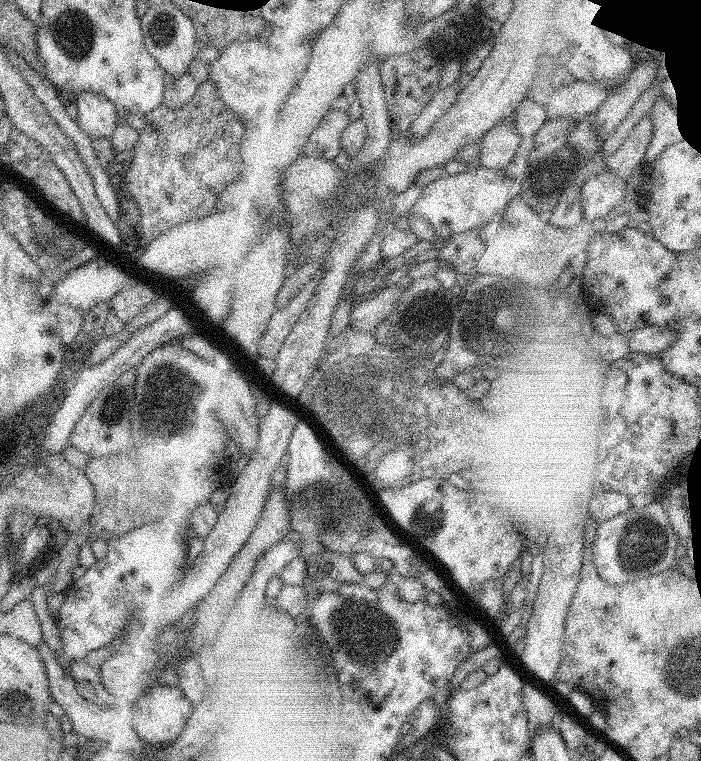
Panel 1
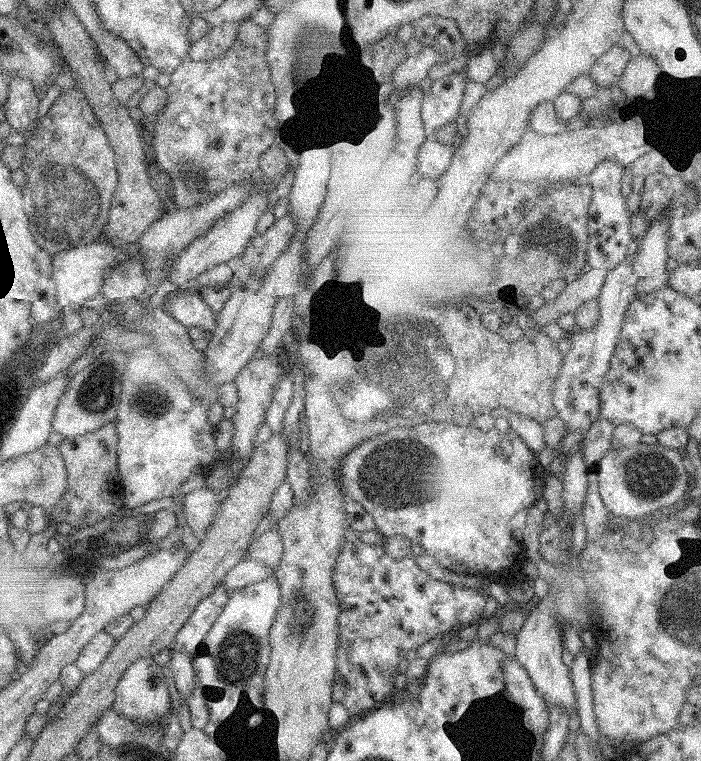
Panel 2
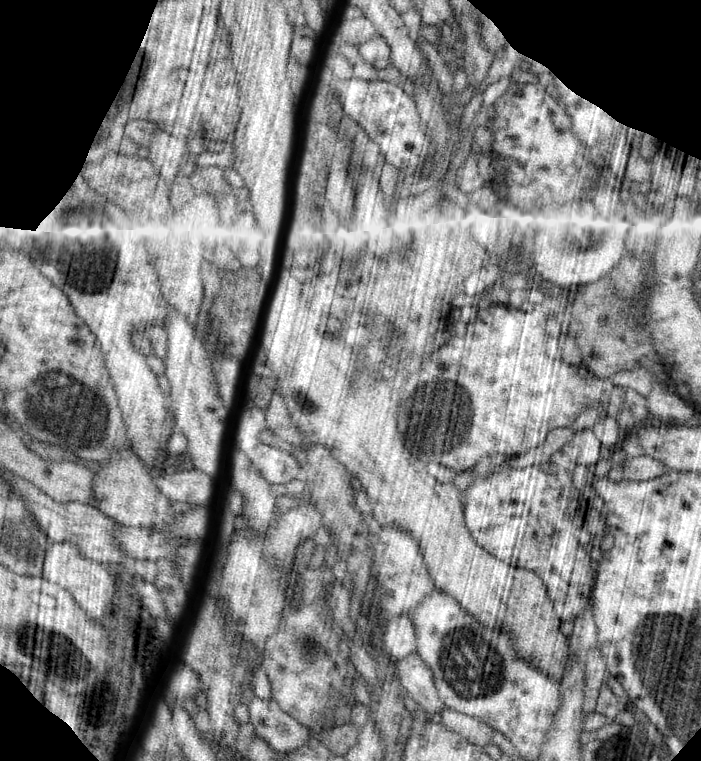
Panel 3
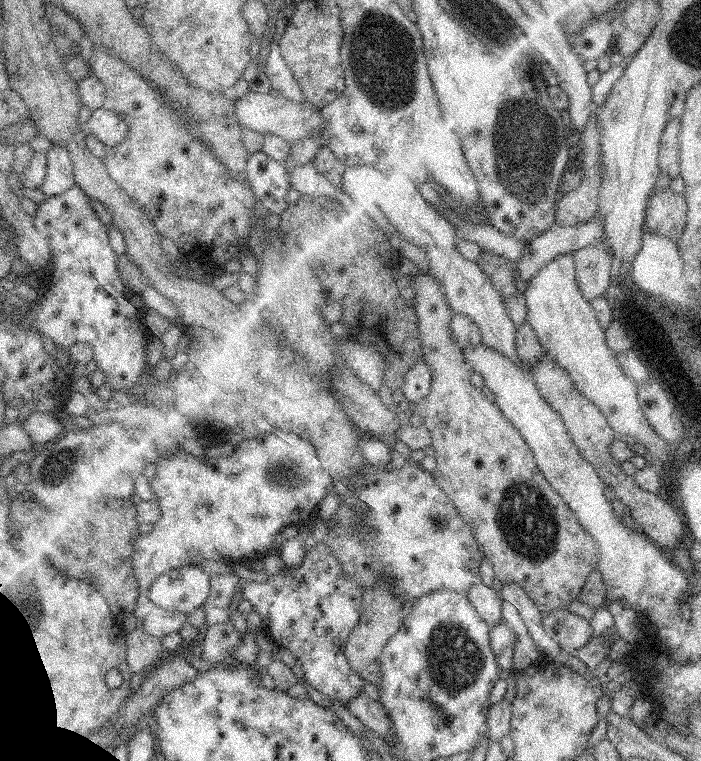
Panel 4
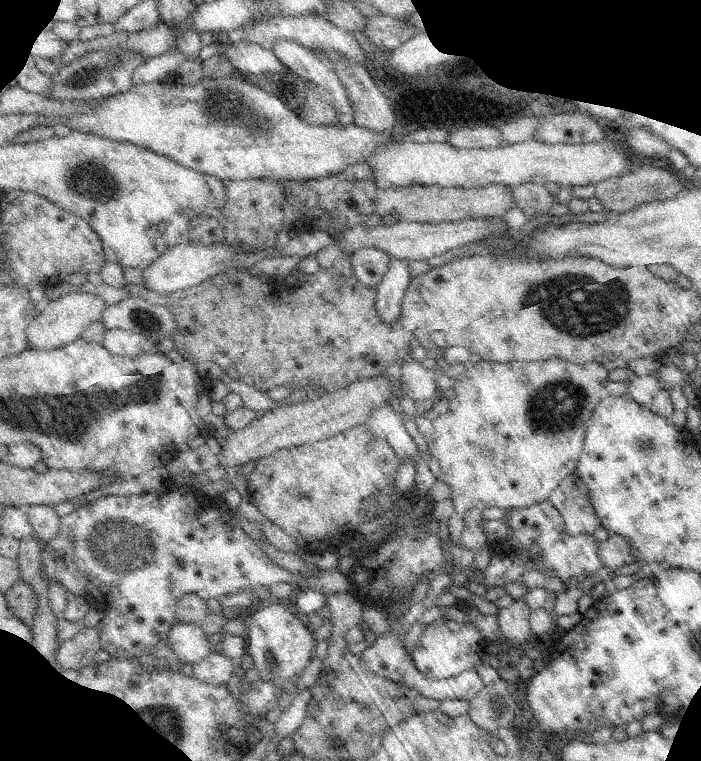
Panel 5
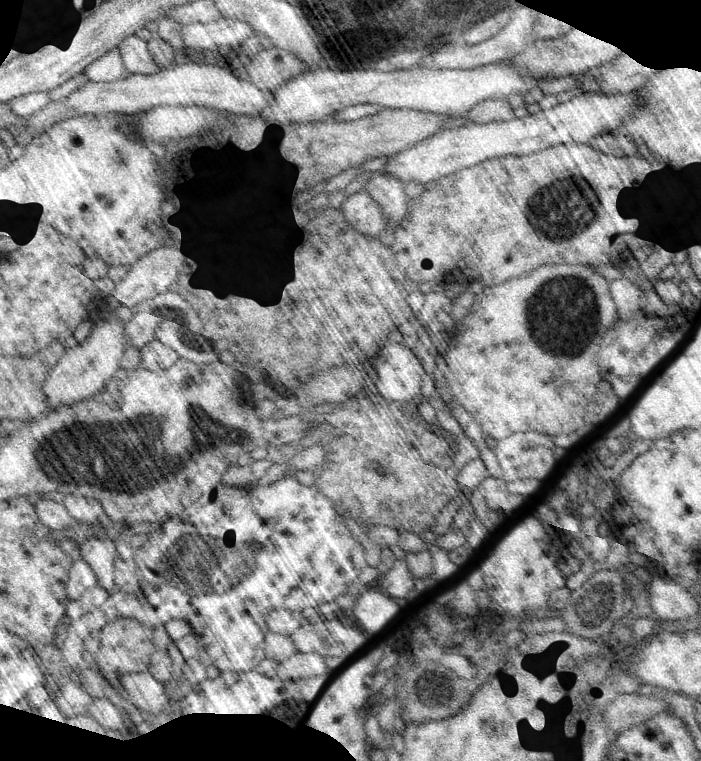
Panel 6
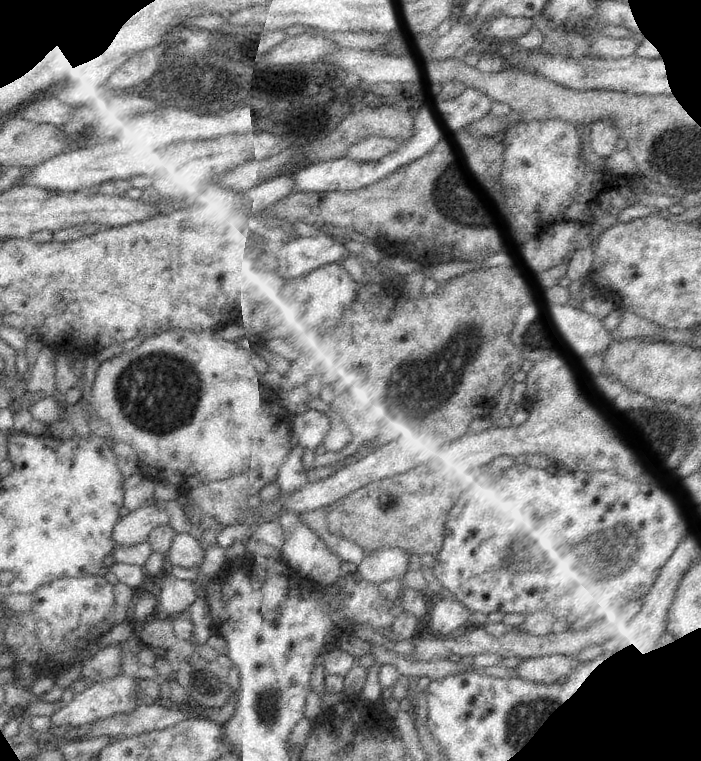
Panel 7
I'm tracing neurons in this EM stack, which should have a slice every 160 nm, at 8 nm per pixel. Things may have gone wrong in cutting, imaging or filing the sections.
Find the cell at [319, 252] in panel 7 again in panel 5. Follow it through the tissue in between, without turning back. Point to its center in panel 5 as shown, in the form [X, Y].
[390, 293]

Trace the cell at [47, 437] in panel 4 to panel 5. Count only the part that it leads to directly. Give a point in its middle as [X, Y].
[219, 667]

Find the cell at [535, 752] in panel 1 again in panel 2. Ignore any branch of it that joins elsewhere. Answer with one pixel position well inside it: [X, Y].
[516, 682]

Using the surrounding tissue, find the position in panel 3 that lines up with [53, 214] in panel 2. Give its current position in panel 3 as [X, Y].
[15, 545]

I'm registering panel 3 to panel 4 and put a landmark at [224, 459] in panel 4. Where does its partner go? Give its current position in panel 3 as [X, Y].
[469, 354]

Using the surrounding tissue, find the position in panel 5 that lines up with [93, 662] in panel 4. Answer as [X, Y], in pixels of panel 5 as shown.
[463, 754]

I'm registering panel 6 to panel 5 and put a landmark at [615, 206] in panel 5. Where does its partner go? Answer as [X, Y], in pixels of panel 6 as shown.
[587, 95]

